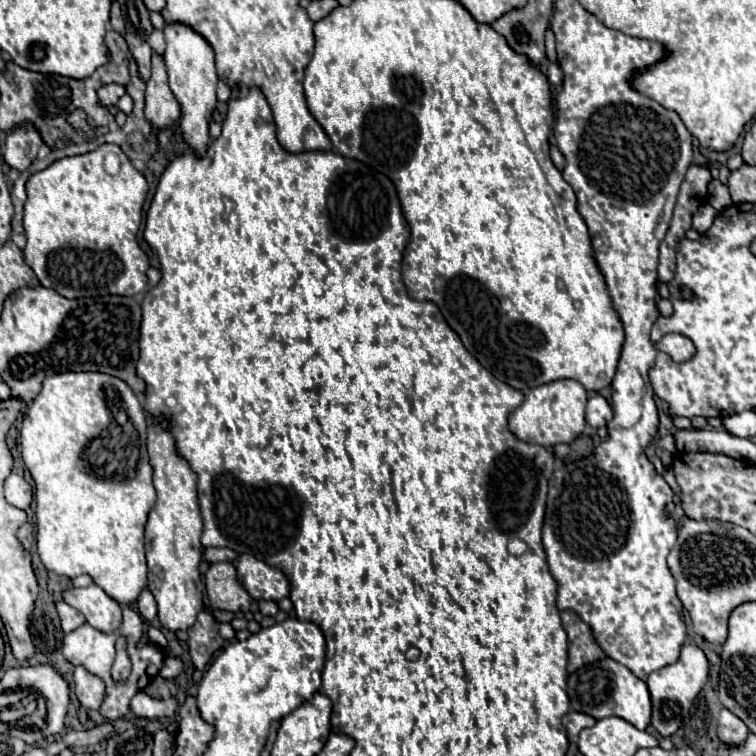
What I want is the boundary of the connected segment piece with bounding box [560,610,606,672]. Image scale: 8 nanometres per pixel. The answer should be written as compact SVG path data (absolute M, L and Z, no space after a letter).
M564 610L560 616L562 626L568 634L568 672L574 672L584 664L606 658L602 648L596 644L590 626L574 610Z

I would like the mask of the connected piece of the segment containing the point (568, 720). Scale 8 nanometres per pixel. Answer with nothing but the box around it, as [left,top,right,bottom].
[562,710,596,736]

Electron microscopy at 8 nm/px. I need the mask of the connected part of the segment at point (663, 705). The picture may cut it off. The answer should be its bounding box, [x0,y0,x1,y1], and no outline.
[646,644,708,738]

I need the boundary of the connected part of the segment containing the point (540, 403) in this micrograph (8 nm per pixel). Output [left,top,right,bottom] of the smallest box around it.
[508,380,588,448]

